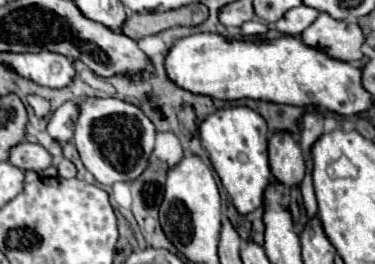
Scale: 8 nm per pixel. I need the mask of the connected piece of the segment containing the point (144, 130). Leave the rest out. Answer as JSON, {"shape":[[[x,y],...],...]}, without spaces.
{"shape":[[[88,99],[80,101],[80,117],[74,131],[74,145],[84,167],[102,185],[138,179],[150,163],[156,141],[156,127],[144,111],[122,99]]]}

